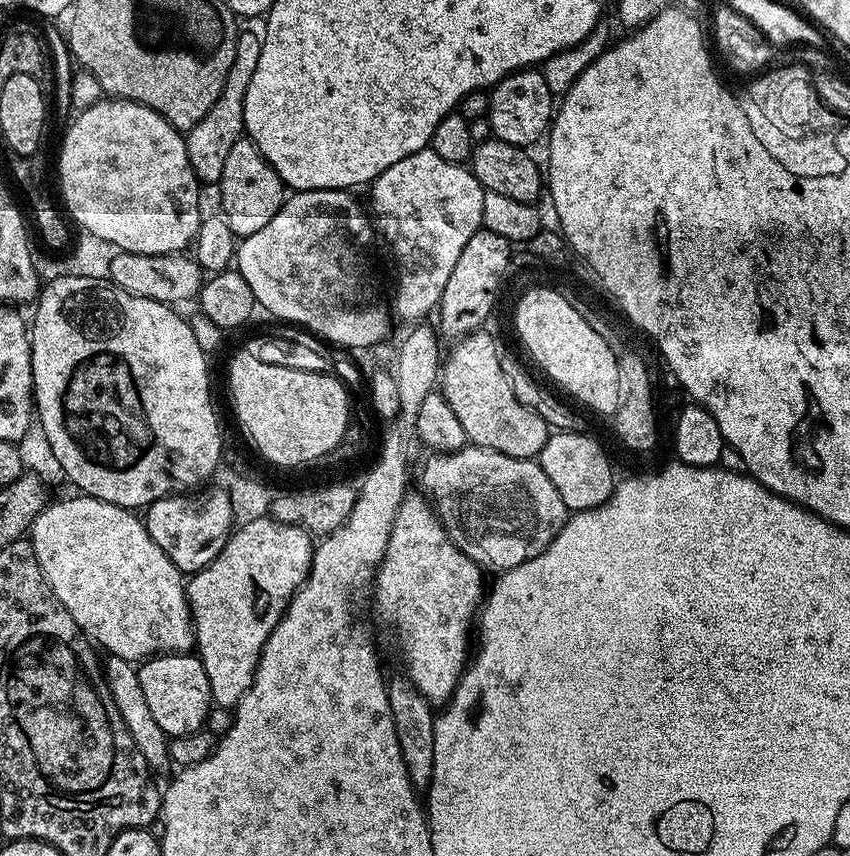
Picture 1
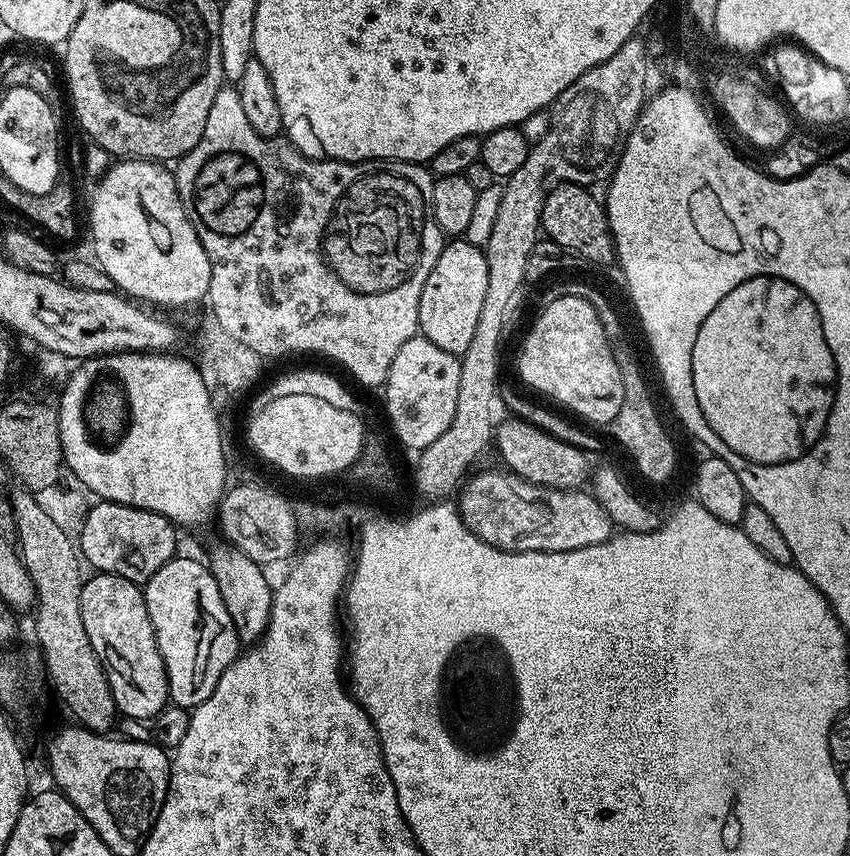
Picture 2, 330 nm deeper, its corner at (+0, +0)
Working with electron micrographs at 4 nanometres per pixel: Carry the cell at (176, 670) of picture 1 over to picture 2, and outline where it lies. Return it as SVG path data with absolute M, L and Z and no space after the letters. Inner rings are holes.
M109 572L89 575L80 595L82 626L86 626L86 638L94 646L94 654L104 667L110 690L114 694L116 711L121 717L151 721L169 703L168 679L162 654L146 610L143 587L135 580L127 580Z

